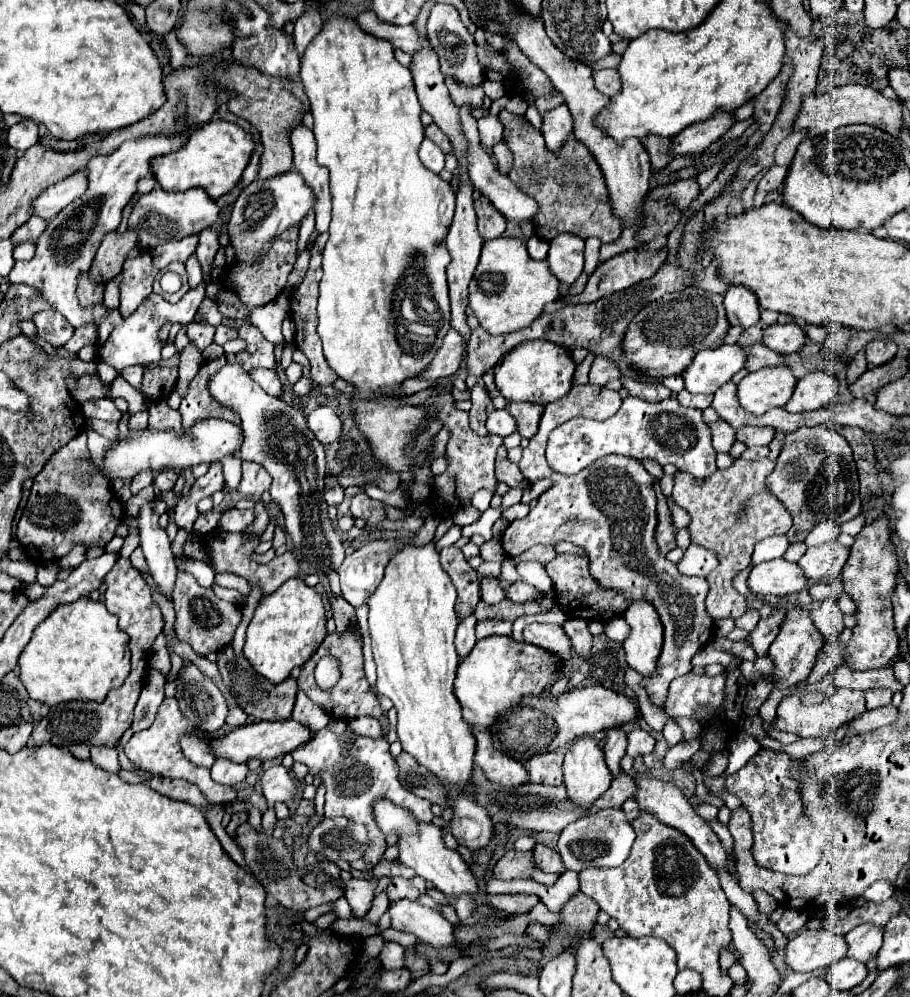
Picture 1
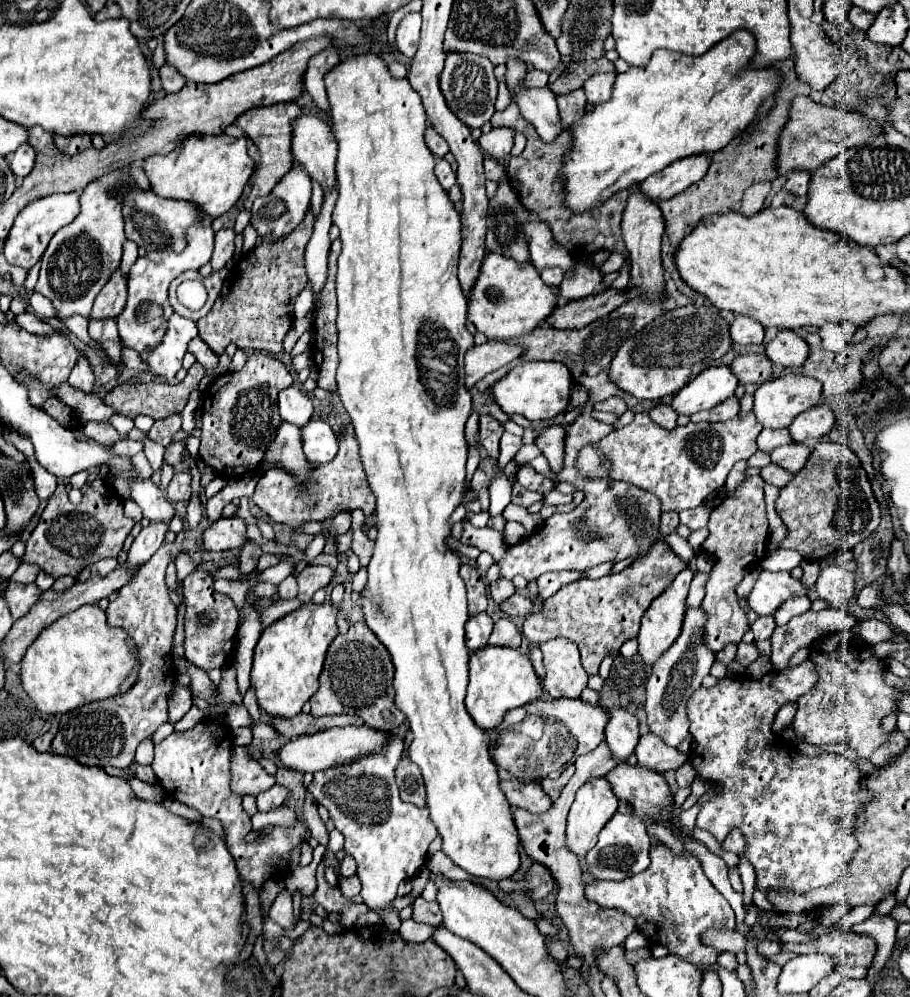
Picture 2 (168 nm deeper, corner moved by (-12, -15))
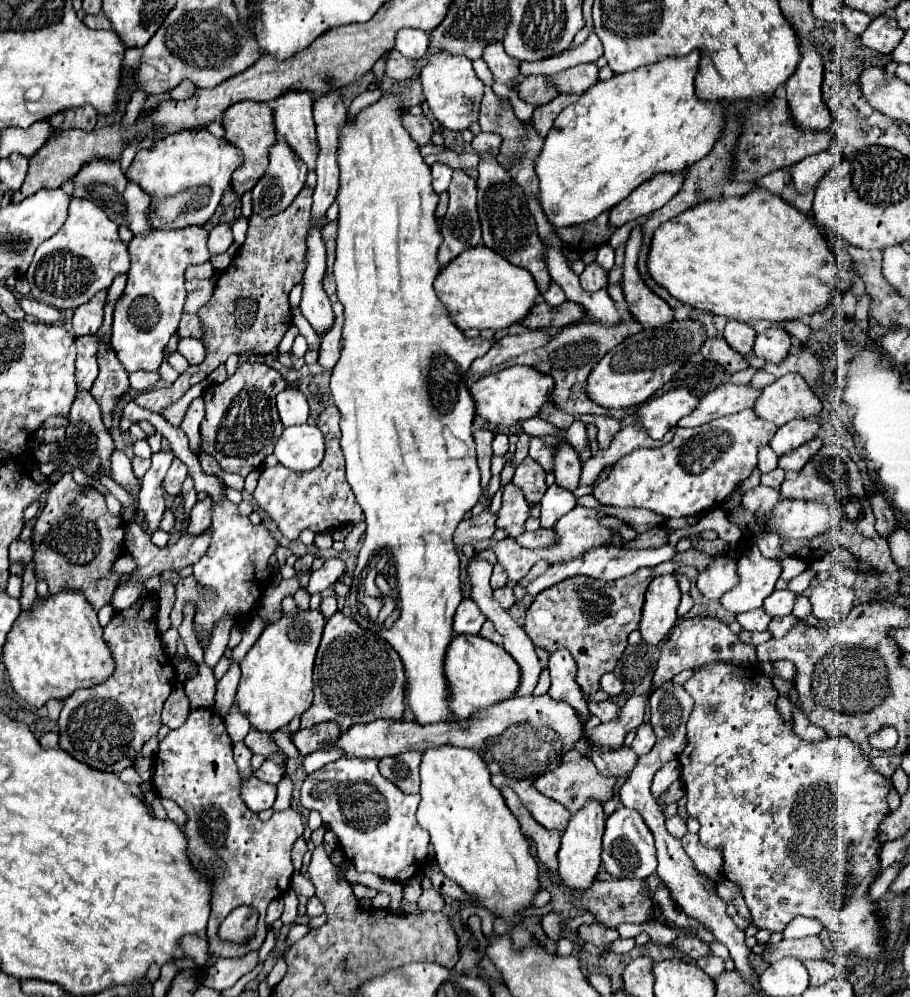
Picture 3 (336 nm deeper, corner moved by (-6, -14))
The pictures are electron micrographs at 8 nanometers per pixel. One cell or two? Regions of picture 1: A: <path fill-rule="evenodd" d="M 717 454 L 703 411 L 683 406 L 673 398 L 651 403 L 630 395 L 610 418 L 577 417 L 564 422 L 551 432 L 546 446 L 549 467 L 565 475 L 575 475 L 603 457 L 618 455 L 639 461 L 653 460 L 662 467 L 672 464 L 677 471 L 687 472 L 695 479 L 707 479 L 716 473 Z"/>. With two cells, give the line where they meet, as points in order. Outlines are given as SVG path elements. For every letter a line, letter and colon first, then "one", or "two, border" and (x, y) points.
A: one

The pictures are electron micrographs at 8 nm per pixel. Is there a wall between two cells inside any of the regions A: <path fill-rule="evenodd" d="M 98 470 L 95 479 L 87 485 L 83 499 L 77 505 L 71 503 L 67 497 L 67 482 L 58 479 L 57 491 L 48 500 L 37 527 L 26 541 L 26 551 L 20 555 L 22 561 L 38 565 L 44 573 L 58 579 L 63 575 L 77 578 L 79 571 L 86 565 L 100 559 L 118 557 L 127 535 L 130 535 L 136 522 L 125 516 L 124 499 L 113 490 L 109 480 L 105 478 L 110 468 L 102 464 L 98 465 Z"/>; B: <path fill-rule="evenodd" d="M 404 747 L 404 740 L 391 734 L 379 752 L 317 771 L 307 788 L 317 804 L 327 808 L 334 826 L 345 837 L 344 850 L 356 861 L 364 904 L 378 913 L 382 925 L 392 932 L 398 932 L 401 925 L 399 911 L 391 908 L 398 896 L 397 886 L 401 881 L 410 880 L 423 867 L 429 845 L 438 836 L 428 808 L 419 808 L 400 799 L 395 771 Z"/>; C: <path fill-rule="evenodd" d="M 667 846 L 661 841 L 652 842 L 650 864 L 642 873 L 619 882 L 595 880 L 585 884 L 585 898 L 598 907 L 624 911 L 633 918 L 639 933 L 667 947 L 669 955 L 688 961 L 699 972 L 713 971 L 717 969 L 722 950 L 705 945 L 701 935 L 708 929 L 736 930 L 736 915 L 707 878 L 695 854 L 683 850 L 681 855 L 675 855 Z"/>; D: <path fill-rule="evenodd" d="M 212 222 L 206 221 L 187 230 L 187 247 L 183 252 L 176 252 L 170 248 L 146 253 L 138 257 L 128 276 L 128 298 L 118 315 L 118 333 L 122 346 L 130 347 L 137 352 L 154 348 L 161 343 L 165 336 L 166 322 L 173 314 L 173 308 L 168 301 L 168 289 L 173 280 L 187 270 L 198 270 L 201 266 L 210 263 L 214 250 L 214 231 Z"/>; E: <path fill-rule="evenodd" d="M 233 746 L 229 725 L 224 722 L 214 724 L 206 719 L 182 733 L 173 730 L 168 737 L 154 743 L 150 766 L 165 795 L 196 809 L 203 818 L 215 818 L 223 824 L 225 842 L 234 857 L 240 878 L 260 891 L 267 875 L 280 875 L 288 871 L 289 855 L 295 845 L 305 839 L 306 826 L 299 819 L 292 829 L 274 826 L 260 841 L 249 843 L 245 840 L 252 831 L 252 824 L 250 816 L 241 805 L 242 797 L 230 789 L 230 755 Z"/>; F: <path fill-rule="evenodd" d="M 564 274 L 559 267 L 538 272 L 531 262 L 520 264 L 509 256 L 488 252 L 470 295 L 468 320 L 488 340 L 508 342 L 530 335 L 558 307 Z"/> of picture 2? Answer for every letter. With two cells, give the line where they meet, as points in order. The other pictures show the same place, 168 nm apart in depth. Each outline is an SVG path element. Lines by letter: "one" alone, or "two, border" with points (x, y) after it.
A: one
B: one
C: one
D: one
E: one
F: two, border (540, 272), (540, 278), (544, 282), (559, 286)

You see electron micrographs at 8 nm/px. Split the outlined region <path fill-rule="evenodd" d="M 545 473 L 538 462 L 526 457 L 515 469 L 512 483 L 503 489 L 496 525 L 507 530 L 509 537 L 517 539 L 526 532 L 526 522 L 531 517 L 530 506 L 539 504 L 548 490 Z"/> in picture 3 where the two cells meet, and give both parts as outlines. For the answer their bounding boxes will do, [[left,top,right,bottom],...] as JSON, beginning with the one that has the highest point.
[[512,457,548,506],[496,483,531,539]]

